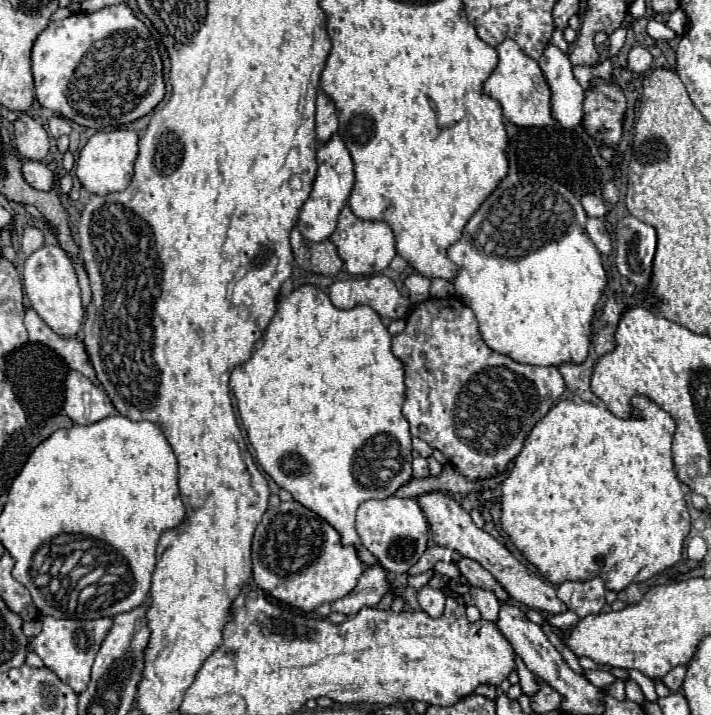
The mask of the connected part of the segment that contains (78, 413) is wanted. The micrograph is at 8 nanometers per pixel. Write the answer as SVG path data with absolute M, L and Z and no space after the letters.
M70 371L66 377L66 415L78 425L92 425L114 413L114 405L108 395L92 385L88 377L78 371Z

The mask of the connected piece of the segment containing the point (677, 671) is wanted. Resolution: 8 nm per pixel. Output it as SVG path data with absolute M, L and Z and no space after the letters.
M678 665L678 667L674 667L662 681L664 681L664 685L670 689L670 691L678 691L680 687L682 687L682 681L684 681L684 675L686 675L686 665Z

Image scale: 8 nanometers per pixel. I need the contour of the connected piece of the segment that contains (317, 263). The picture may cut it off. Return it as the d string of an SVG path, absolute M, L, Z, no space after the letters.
M292 229L290 243L296 257L296 265L304 271L312 271L320 275L336 275L344 265L332 241L312 243L304 239L298 229Z

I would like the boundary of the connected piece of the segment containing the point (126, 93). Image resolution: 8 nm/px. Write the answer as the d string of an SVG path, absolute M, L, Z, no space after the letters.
M110 5L96 13L76 13L62 21L52 21L32 47L32 73L36 99L42 107L58 111L70 121L94 129L114 129L148 115L166 95L164 67L158 45L150 41L148 27L126 5Z

